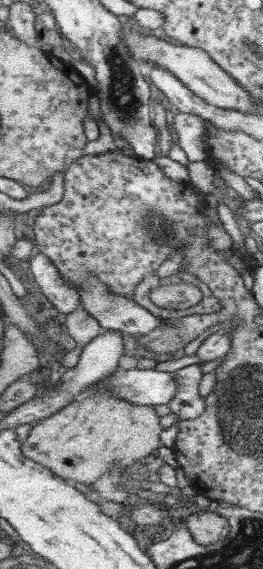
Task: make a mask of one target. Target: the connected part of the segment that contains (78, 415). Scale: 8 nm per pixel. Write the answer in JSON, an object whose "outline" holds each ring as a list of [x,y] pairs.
{"outline":[[[84,391],[84,399],[79,398],[77,402],[66,406],[56,412],[52,417],[42,419],[36,424],[28,437],[23,442],[23,452],[26,457],[37,461],[40,465],[53,470],[53,473],[67,481],[76,483],[96,483],[100,477],[104,477],[109,471],[113,471],[117,465],[123,467],[139,466],[145,458],[151,457],[152,451],[158,449],[160,444],[160,433],[164,431],[160,425],[160,414],[154,405],[136,405],[121,397],[116,397],[109,391],[97,391],[91,393]]]}

